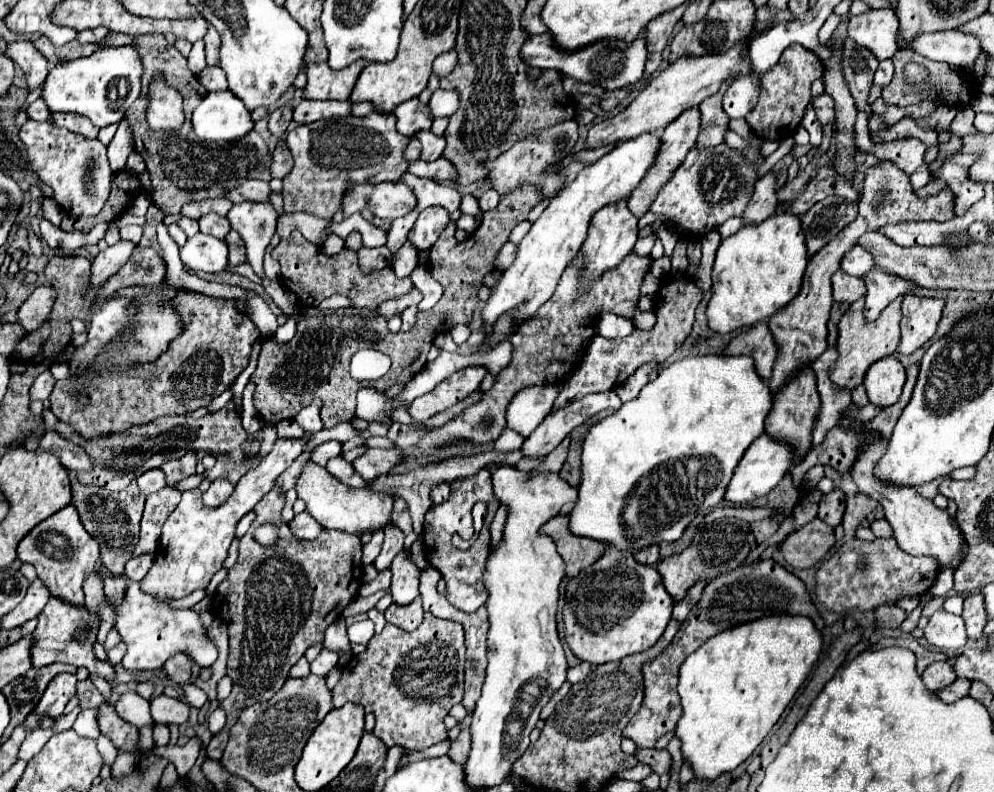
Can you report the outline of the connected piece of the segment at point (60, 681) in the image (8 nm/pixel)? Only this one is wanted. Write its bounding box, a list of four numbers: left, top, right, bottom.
[25,673,77,731]

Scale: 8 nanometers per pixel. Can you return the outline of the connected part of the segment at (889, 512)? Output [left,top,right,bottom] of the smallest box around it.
[851,437,967,571]

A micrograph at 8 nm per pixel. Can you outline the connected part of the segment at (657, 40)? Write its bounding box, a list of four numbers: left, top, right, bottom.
[645,3,687,53]

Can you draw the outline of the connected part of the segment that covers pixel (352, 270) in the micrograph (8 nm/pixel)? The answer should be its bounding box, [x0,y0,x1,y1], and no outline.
[271,229,413,309]

